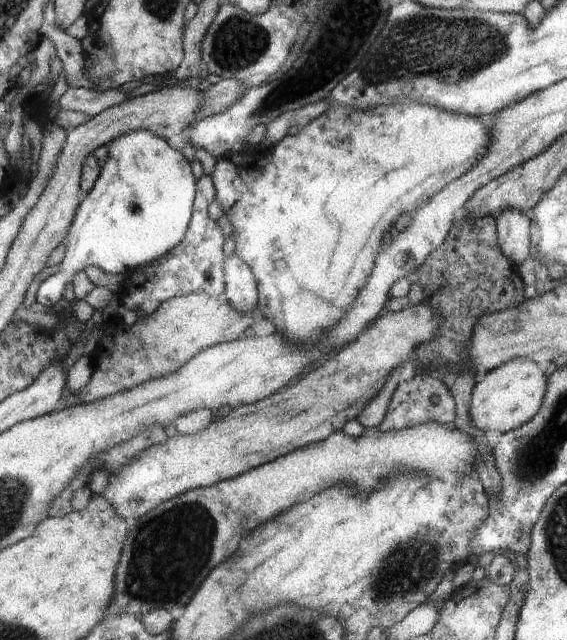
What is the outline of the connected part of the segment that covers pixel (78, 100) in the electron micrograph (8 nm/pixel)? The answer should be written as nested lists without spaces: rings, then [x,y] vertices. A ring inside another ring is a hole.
[[[117,87],[109,91],[95,91],[85,88],[69,88],[67,93],[60,98],[61,108],[67,111],[81,111],[95,117],[102,114],[106,109],[123,103],[138,92],[119,93]]]

